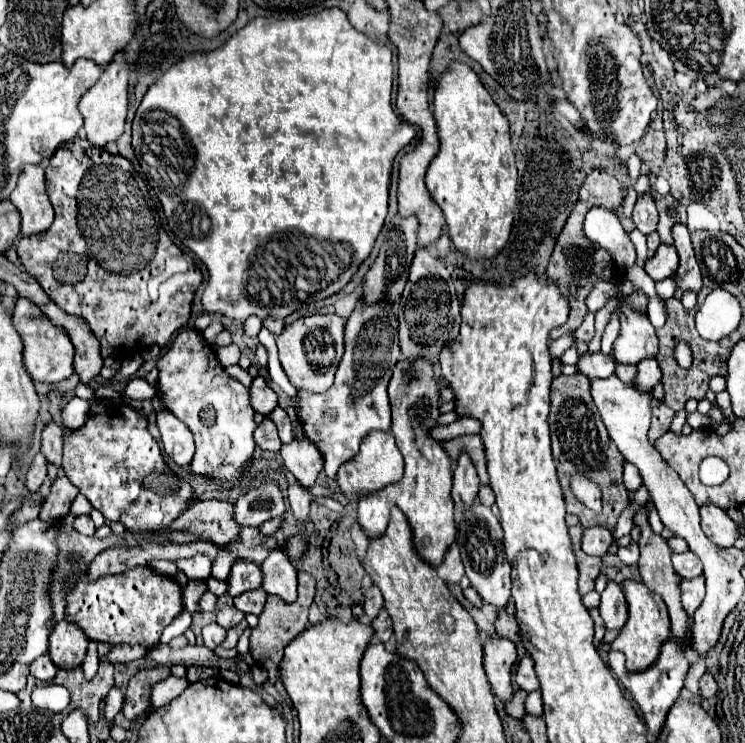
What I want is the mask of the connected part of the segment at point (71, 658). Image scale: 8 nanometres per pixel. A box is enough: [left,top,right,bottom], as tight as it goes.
[48,622,88,668]

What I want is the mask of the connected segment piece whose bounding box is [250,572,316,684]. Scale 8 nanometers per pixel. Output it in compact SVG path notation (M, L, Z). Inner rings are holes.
M300 572L298 600L292 604L286 604L286 602L280 602L280 598L276 598L276 596L268 596L266 606L260 614L260 624L256 628L252 628L252 632L250 632L252 658L258 666L262 666L268 672L268 682L272 682L272 684L278 680L278 664L284 656L284 646L308 626L308 606L314 600L314 592L316 592L314 576L308 572Z

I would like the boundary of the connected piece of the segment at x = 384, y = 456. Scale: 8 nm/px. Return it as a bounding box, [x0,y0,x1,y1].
[336,432,404,496]

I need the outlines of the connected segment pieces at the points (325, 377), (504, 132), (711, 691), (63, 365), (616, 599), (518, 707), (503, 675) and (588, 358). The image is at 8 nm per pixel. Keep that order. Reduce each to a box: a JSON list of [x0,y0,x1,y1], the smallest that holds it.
[[276,314,344,394],[426,62,516,258],[700,672,718,698],[12,298,74,382],[600,582,628,630],[505,690,526,719],[484,634,516,702],[576,352,614,380]]

